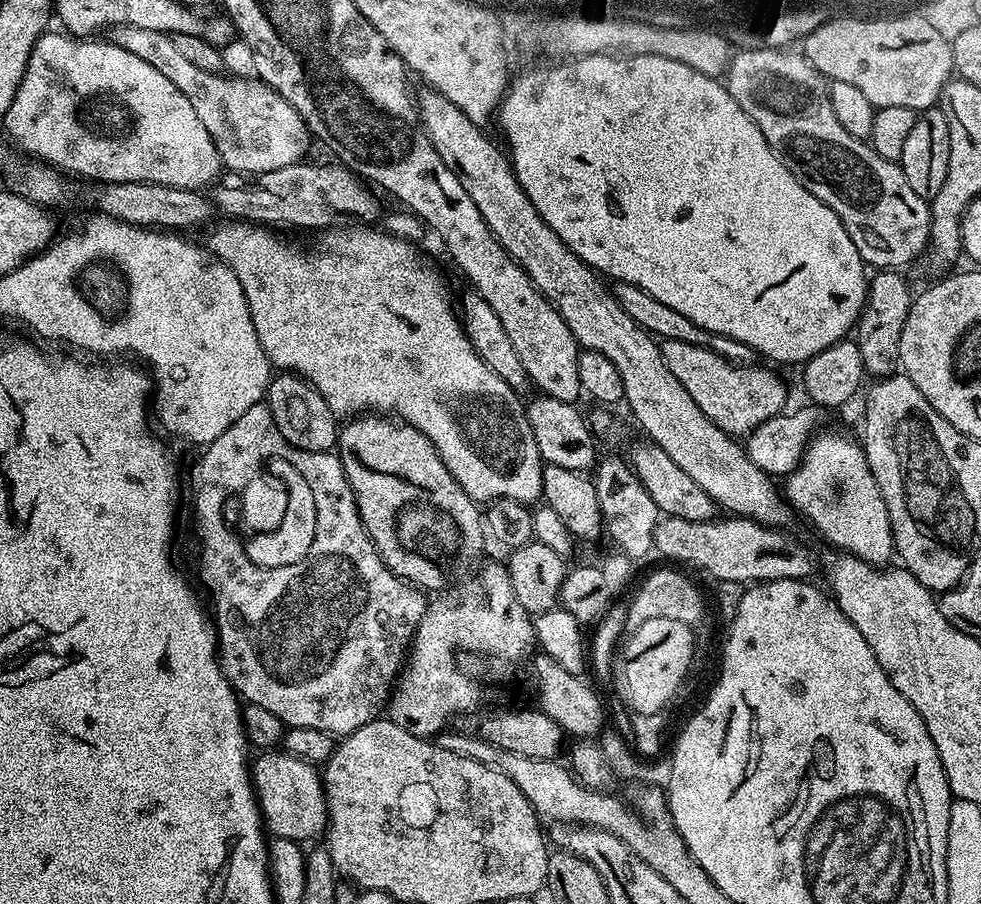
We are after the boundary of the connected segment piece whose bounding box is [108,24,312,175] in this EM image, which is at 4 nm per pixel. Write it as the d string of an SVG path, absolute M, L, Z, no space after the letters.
M120 26L111 29L109 41L134 54L136 58L141 58L146 64L161 72L168 78L184 96L192 103L197 115L200 117L206 131L211 136L215 148L219 153L221 163L233 172L246 172L249 175L254 173L268 173L270 170L282 169L301 163L305 156L312 135L308 129L308 124L301 115L280 94L278 94L268 84L262 83L258 78L224 78L221 73L201 70L198 66L193 66L188 58L183 57L178 50L175 39L166 32L143 29L138 26Z

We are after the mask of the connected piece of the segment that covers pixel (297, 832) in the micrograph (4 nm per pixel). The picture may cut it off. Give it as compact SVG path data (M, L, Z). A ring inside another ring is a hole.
M264 750L258 756L250 771L260 802L263 827L273 837L281 836L297 842L312 842L323 837L328 827L328 803L324 797L321 769L285 750Z

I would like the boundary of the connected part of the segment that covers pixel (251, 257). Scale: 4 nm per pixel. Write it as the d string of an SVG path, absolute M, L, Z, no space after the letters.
M224 222L217 228L209 227L206 247L216 259L225 264L237 275L238 282L242 282L242 290L248 295L250 318L254 322L254 330L258 340L262 342L264 353L268 356L268 363L273 369L285 372L295 372L309 380L324 396L324 401L330 406L337 418L355 418L361 414L391 414L403 423L414 426L438 450L446 470L460 483L462 490L470 494L470 498L477 502L491 502L502 498L514 498L519 504L535 505L541 499L544 490L544 461L540 459L538 442L534 442L534 430L528 421L526 404L523 399L482 362L482 358L474 350L464 325L458 315L458 308L452 305L452 296L440 277L436 268L431 268L420 257L416 248L411 248L404 240L391 236L388 232L375 232L372 226L356 226L360 228L333 227L325 231L320 240L320 248L313 252L303 252L292 244L287 244L280 236L275 236L273 229L261 226L255 222Z

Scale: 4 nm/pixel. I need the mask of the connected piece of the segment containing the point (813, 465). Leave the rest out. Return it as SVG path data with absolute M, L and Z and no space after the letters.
M823 432L813 435L799 466L783 481L783 495L799 515L801 512L833 544L833 549L847 552L849 556L856 556L873 566L887 565L891 561L888 559L894 556L890 514L868 465L863 443L840 432Z

